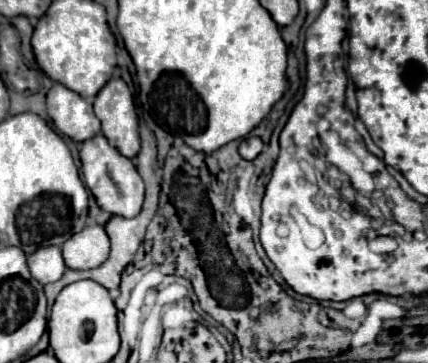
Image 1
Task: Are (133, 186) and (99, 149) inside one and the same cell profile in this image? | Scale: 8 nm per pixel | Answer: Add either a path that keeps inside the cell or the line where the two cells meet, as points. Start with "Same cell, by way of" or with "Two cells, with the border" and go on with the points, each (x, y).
Same cell, by way of (117, 168)

